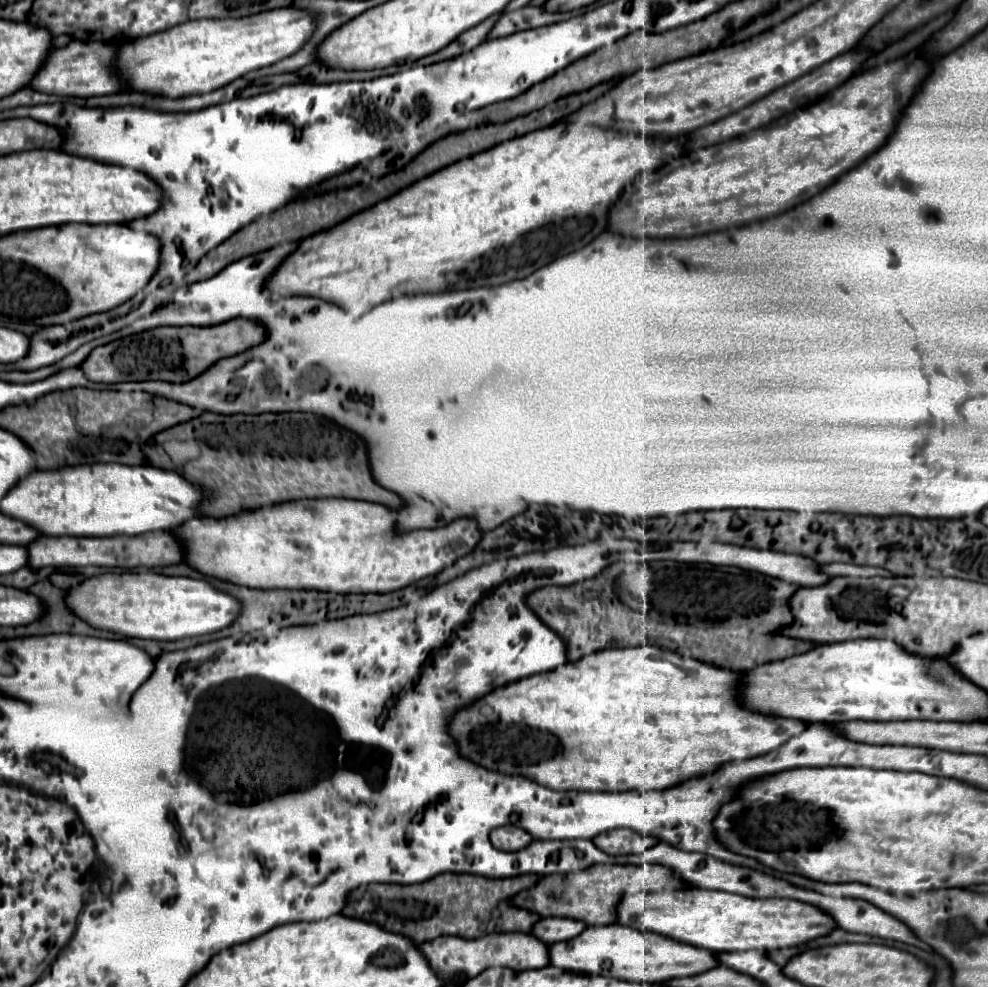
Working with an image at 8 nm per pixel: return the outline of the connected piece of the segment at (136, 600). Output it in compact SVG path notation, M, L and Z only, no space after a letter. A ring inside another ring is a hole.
M108 572L86 578L66 592L64 602L92 628L148 640L178 640L210 634L226 628L240 614L240 602L236 598L212 588L204 580L172 578L154 572Z

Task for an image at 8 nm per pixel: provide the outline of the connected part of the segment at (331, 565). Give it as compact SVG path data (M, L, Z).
M318 498L272 504L256 512L226 516L224 520L204 516L204 520L192 520L192 524L184 524L184 528L172 528L172 532L176 532L176 536L188 544L188 556L184 556L184 562L204 576L214 576L232 584L244 584L246 588L320 590L334 594L382 594L404 588L426 576L438 574L446 566L454 564L460 556L472 552L480 542L478 524L476 520L468 518L454 520L442 528L412 530L406 534L396 534L394 524L396 514L386 506L348 498Z

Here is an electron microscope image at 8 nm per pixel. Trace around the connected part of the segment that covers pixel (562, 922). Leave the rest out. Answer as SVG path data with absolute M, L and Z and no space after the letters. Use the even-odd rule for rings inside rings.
M540 918L532 926L532 936L536 936L544 944L554 944L562 940L570 940L584 930L584 922L568 920L568 918Z

